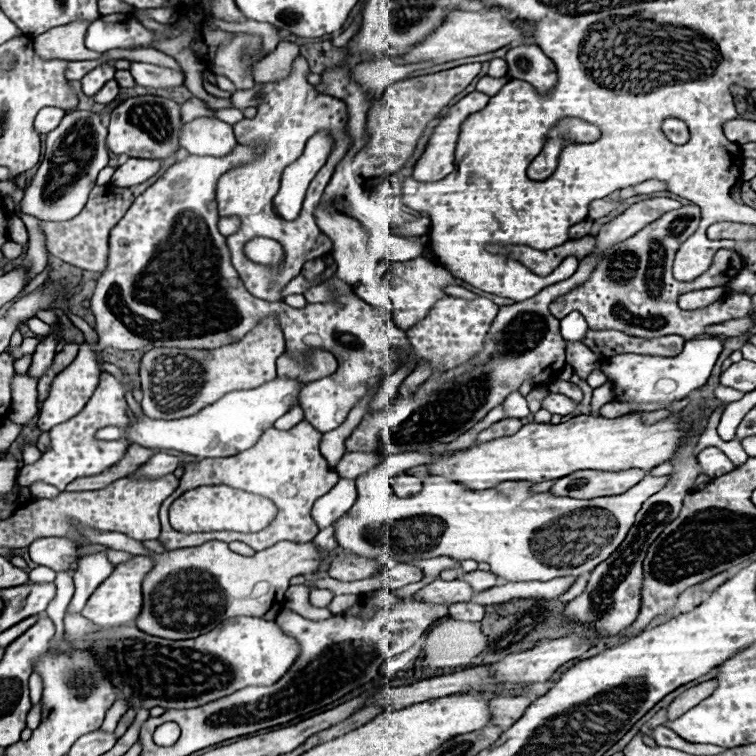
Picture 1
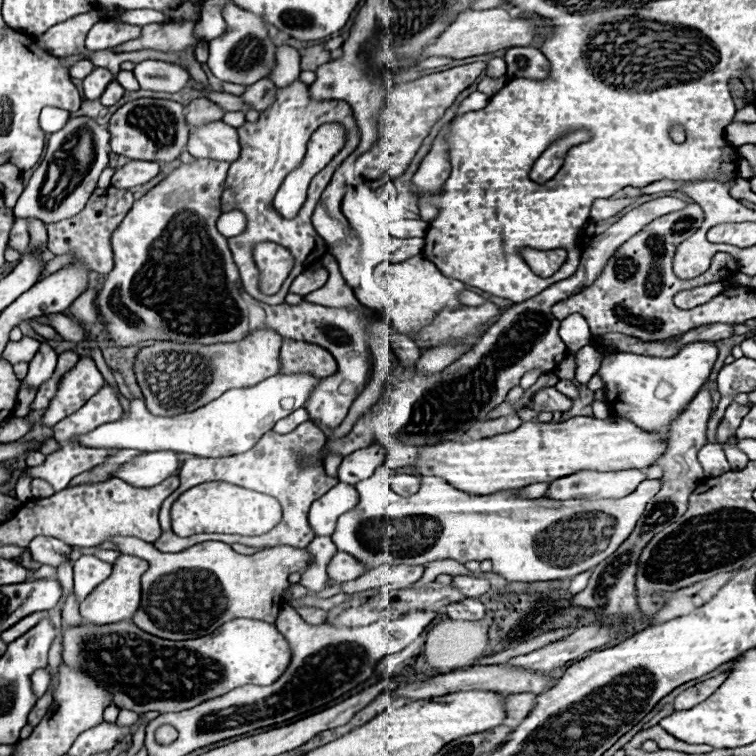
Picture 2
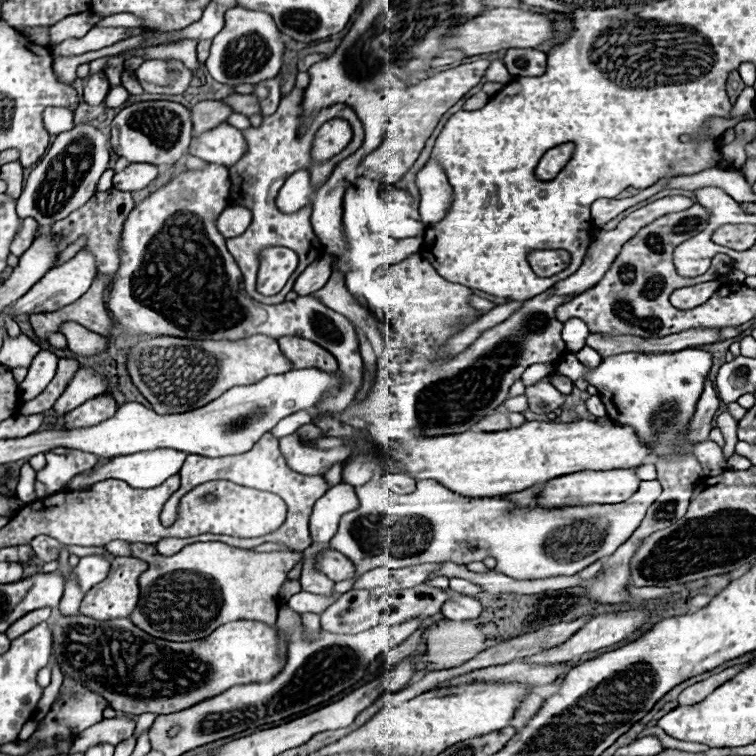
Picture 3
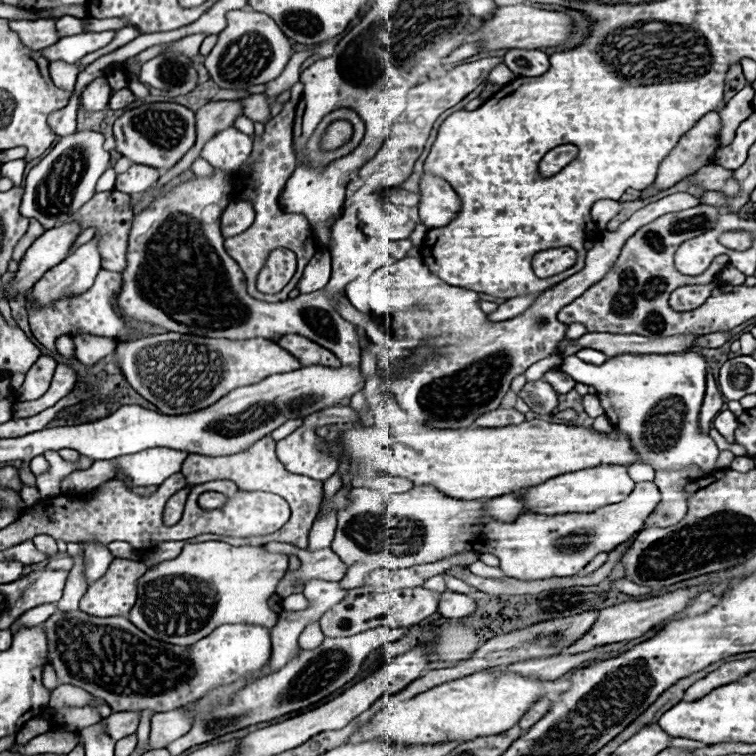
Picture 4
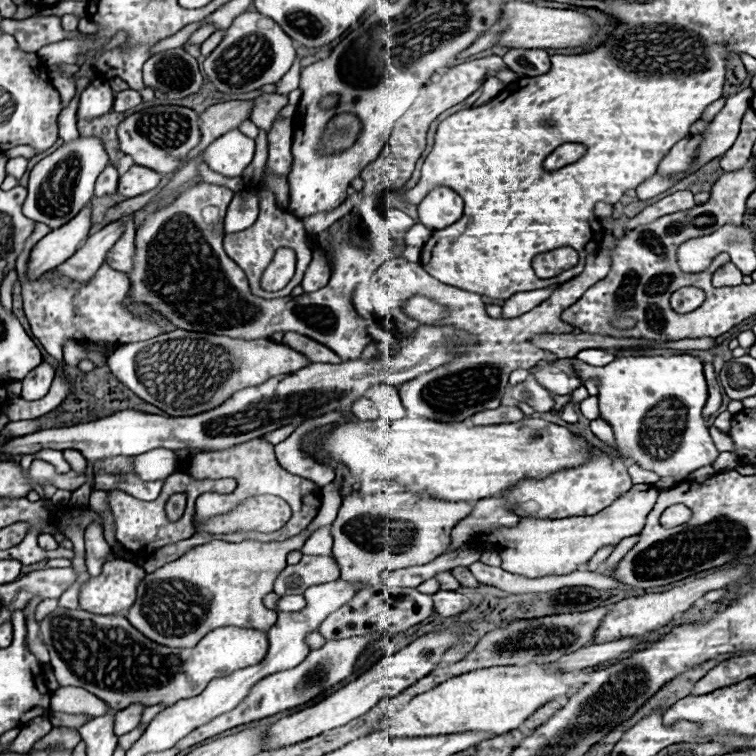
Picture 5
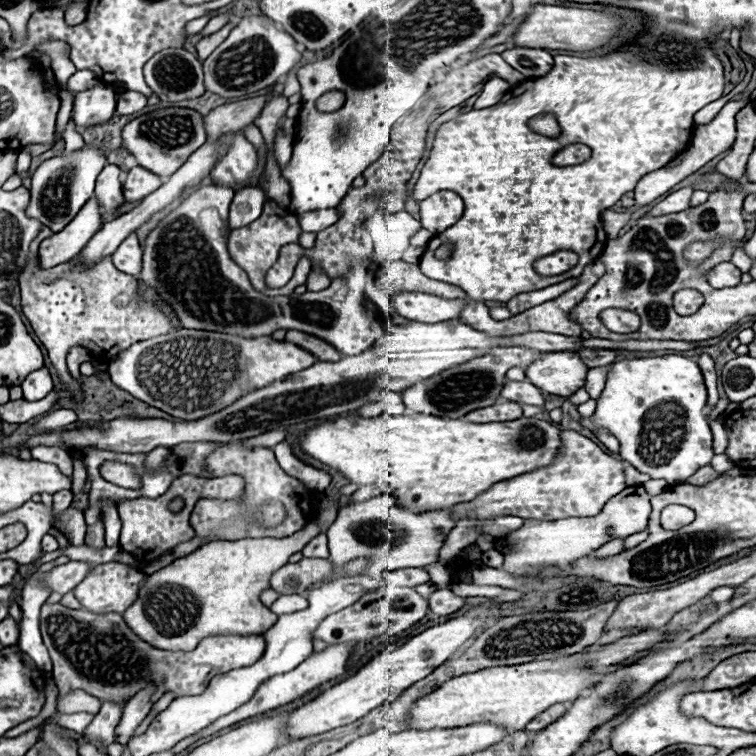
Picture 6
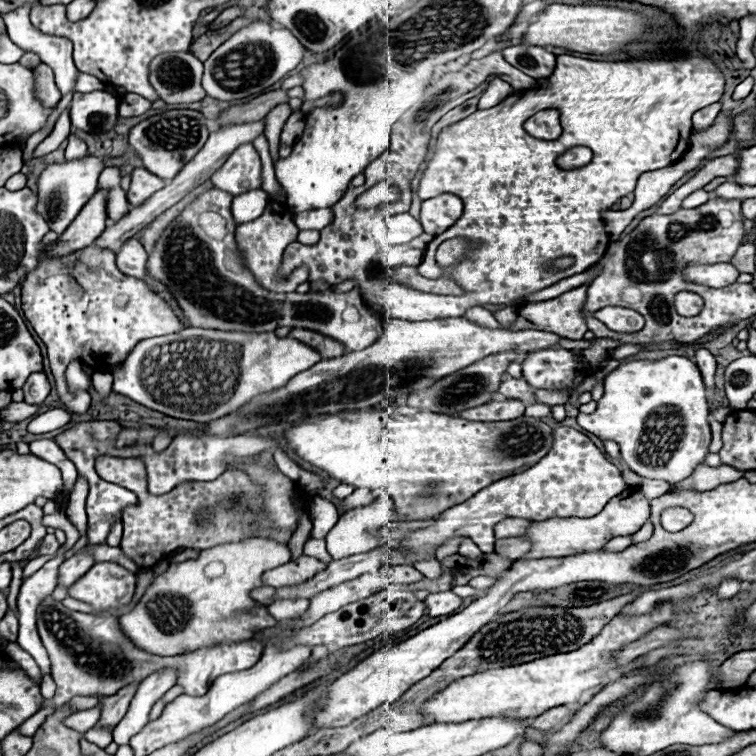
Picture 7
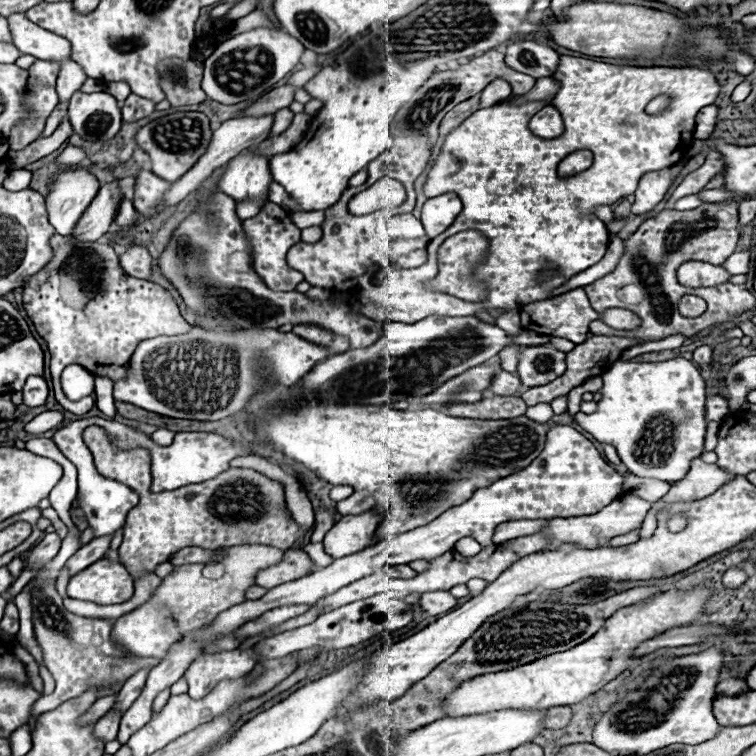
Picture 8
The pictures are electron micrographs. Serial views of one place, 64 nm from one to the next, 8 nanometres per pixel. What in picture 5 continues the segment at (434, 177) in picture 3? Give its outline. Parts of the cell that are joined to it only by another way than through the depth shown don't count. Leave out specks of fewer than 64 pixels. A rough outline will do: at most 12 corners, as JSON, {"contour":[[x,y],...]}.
{"contour":[[434,188],[418,204],[426,228],[460,220],[464,202],[450,188]]}

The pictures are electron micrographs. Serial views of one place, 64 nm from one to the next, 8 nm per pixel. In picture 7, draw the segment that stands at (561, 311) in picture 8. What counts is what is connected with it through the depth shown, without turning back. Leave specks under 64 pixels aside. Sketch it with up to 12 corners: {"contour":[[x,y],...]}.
{"contour":[[586,286],[530,302],[508,330],[582,340]]}

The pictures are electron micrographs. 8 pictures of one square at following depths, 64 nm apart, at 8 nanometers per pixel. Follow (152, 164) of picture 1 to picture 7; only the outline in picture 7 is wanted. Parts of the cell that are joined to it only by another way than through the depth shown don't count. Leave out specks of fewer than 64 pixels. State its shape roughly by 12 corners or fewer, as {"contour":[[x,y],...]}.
{"contour":[[146,168],[132,172],[128,202],[142,206],[166,186]]}

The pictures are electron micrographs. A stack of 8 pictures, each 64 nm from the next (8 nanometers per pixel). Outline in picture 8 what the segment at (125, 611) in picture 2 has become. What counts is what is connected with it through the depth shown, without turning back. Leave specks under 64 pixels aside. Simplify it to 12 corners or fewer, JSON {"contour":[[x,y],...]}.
{"contour":[[114,560],[70,578],[66,594],[100,606],[122,604],[134,580]]}

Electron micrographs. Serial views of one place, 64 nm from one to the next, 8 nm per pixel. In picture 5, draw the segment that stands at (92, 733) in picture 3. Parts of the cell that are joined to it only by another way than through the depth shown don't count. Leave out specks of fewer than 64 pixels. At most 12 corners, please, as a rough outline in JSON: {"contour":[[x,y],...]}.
{"contour":[[130,704],[116,712],[116,736],[140,724],[144,704]]}

